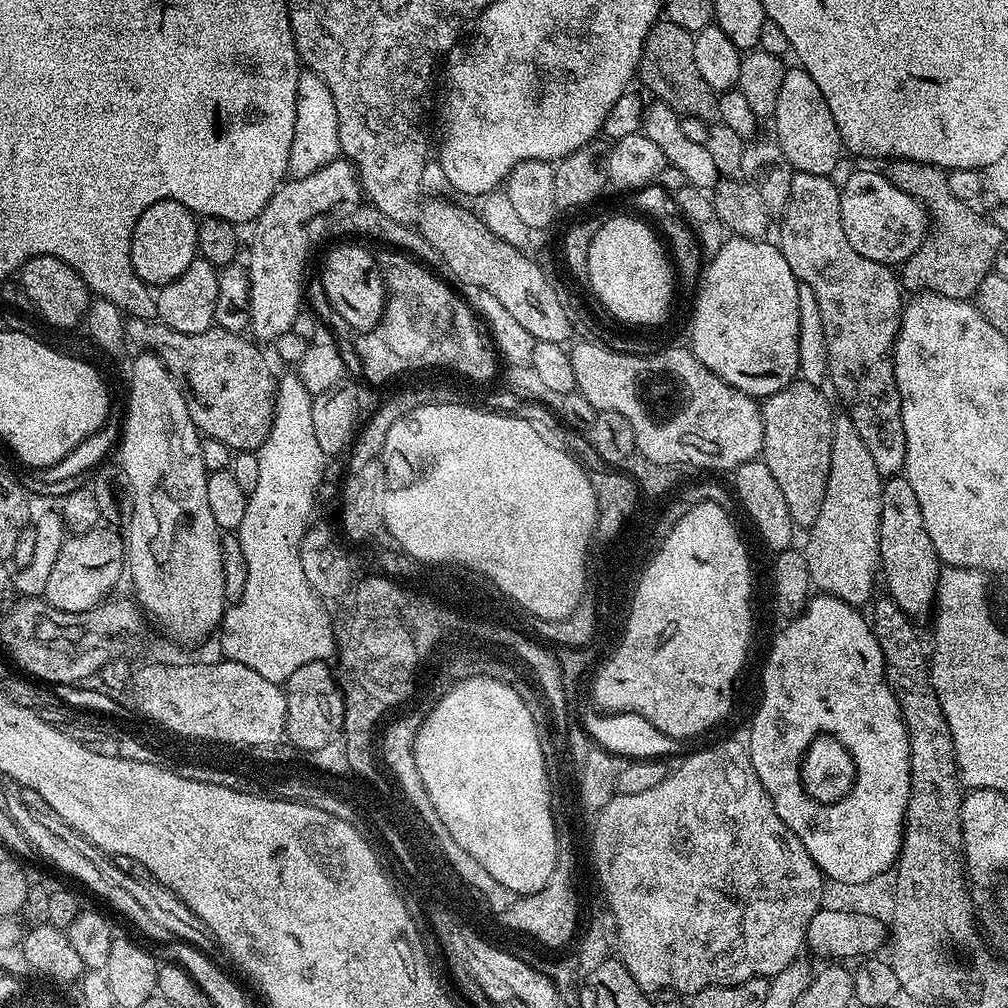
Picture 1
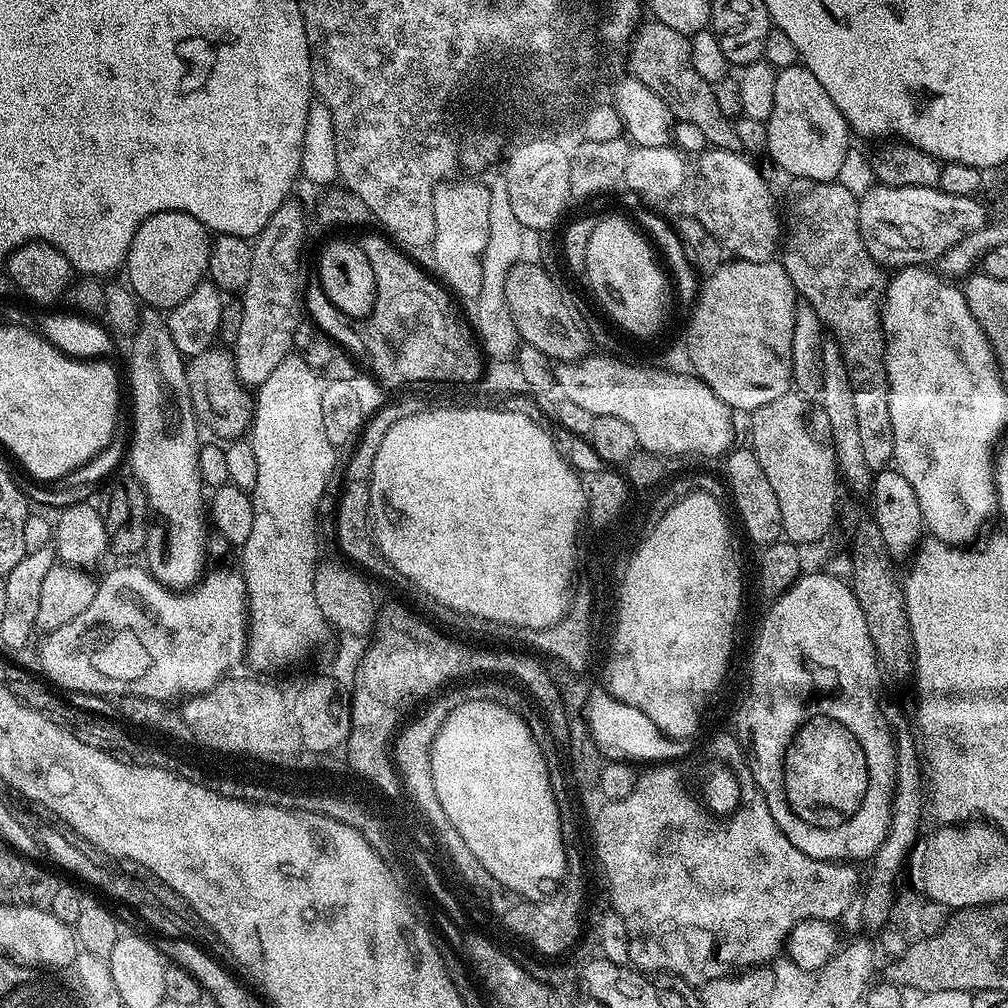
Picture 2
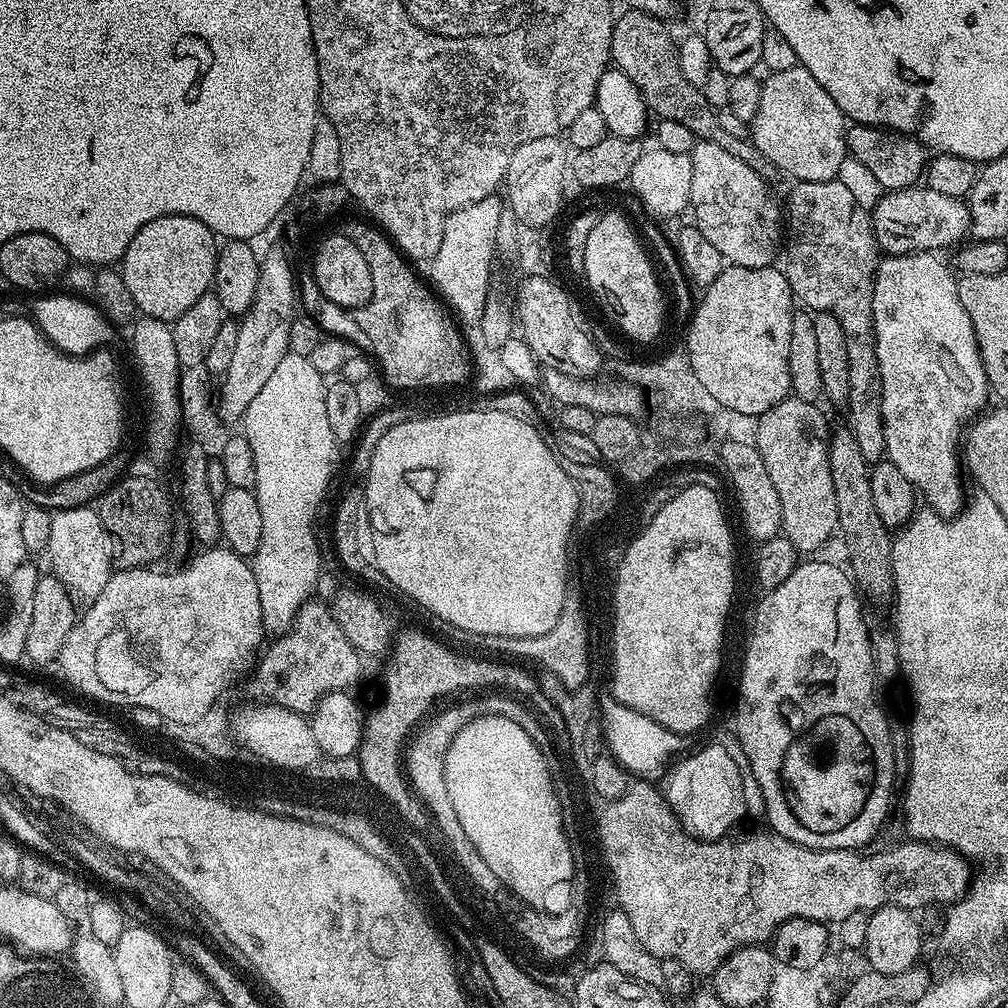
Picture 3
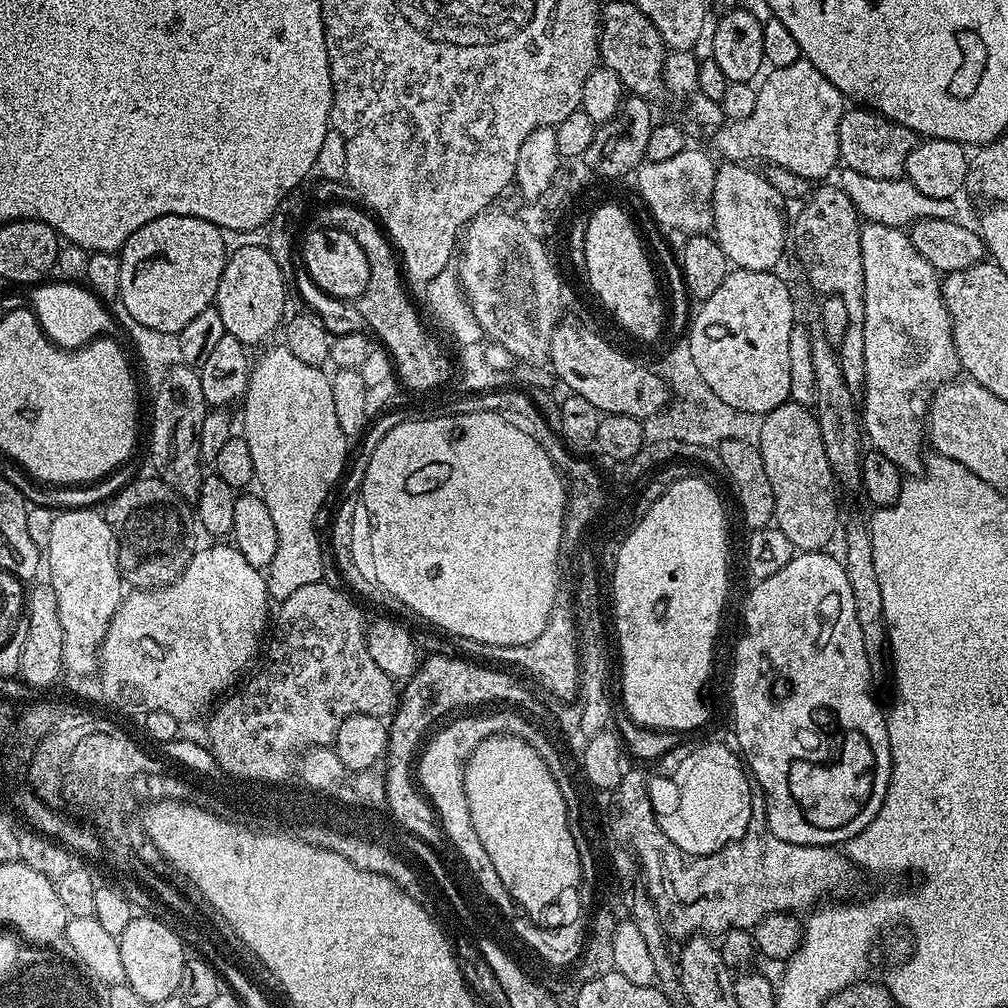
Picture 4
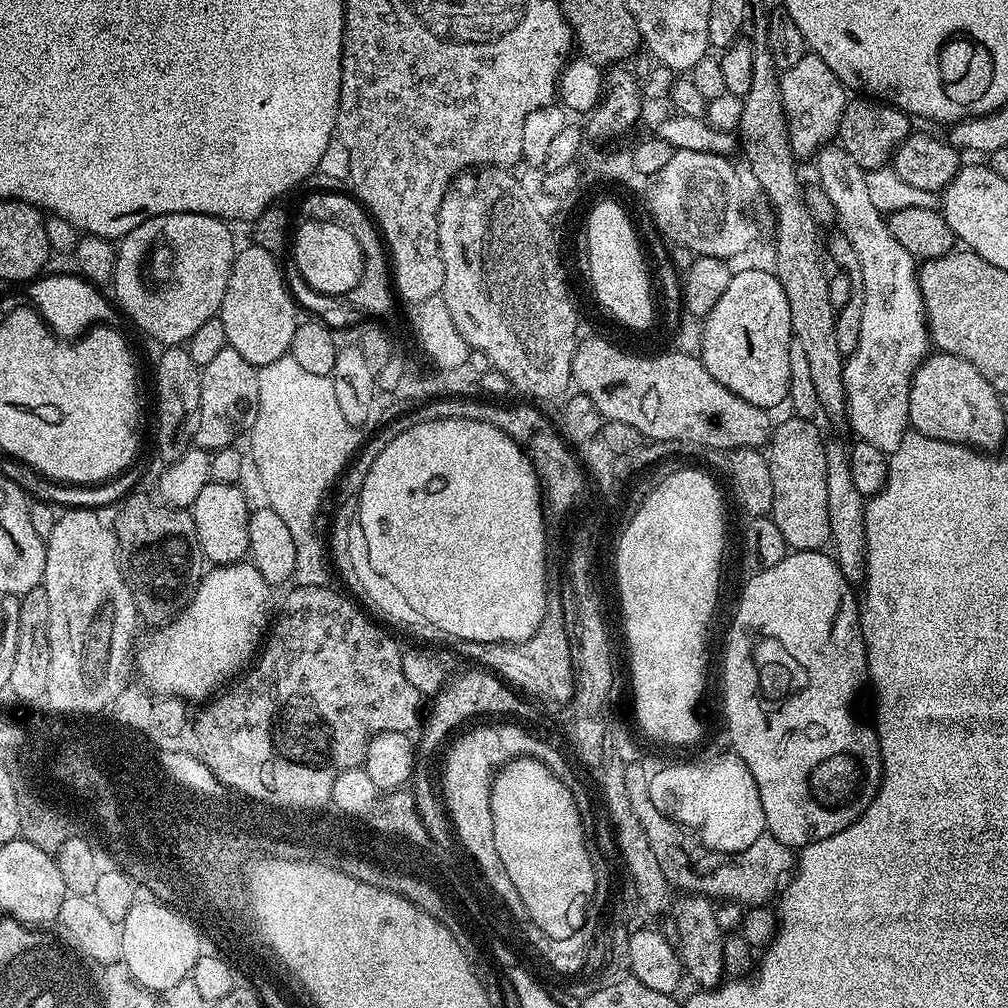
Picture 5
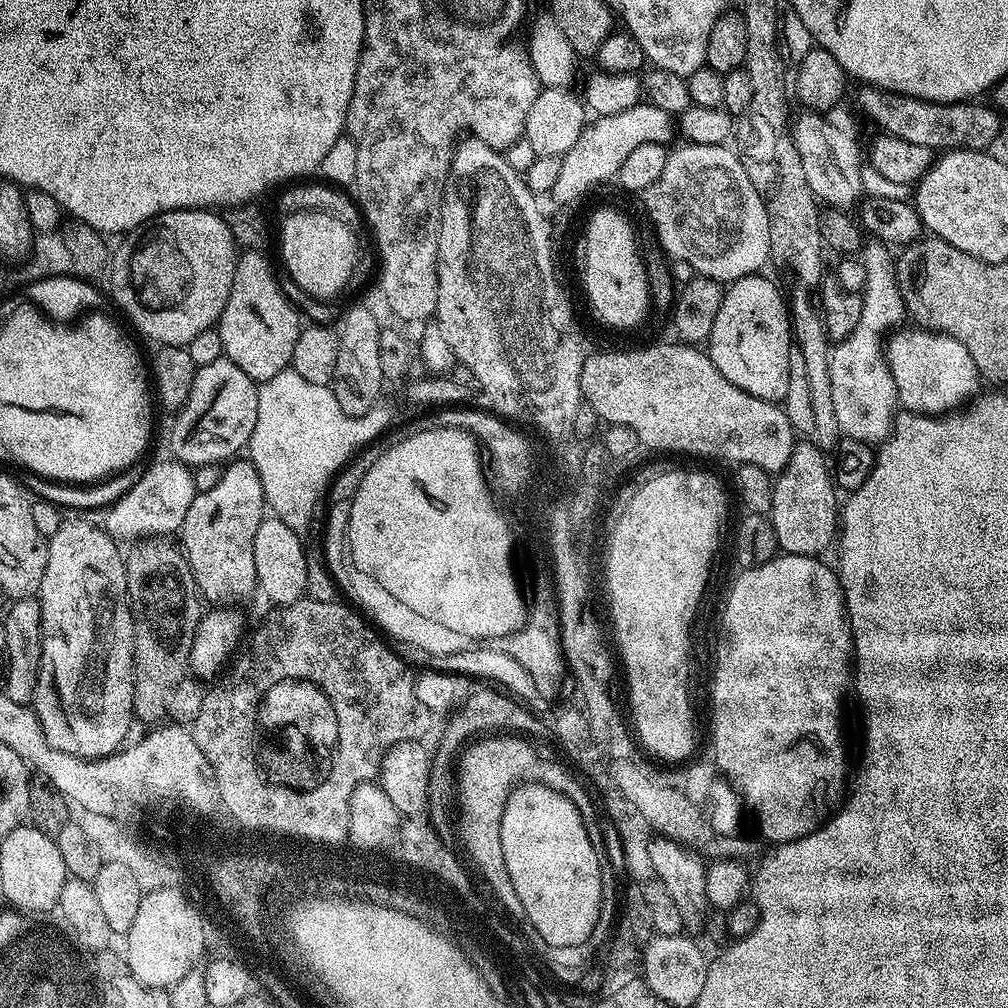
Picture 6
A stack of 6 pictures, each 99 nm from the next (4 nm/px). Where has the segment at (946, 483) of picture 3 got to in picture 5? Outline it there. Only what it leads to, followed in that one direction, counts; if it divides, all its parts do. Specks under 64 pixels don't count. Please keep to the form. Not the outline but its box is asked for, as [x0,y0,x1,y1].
[814,150,930,454]

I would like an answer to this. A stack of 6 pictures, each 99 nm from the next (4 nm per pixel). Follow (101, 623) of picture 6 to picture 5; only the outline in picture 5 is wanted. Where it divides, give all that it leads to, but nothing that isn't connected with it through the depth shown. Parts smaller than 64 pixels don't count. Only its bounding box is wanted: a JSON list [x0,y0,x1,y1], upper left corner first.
[42,507,138,711]

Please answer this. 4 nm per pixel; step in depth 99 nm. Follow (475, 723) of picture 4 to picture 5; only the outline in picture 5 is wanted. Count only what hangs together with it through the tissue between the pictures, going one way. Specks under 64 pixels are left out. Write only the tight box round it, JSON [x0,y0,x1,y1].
[438,724,584,905]

